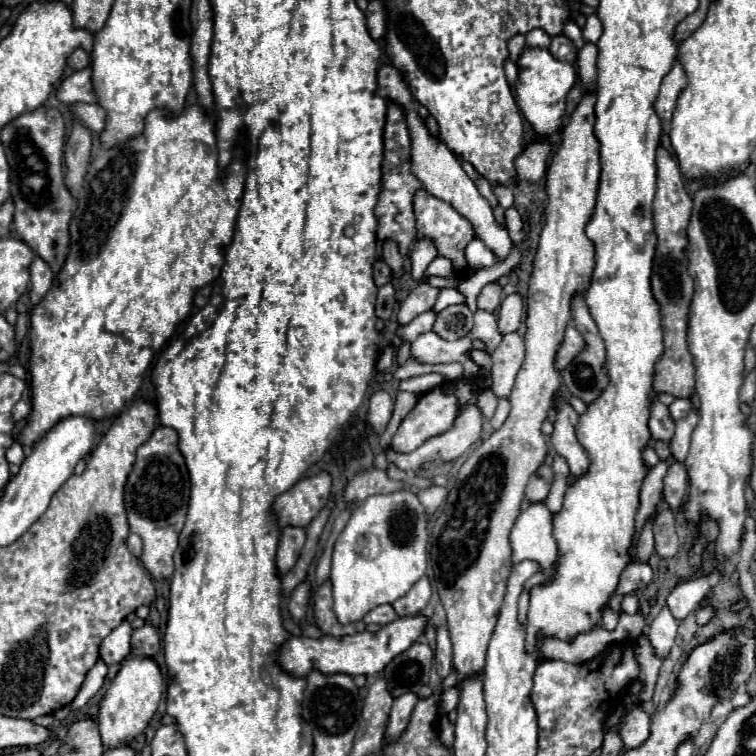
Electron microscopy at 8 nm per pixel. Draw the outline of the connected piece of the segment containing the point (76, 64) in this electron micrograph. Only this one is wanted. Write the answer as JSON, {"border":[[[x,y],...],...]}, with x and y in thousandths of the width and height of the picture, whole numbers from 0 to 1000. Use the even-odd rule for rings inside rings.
{"border":[[[99,63],[89,79],[89,85],[97,90],[97,93],[110,93],[118,87],[118,71],[110,66],[110,63]]]}

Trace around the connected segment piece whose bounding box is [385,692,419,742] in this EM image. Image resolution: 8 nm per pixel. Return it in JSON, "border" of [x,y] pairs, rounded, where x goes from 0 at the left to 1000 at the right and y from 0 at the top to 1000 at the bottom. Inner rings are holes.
{"border":[[[536,915],[536,921],[528,921],[522,923],[520,929],[520,937],[517,937],[517,947],[515,947],[515,960],[512,960],[512,968],[509,968],[509,981],[515,979],[522,979],[538,960],[541,955],[541,947],[552,931],[552,918],[546,915]]]}

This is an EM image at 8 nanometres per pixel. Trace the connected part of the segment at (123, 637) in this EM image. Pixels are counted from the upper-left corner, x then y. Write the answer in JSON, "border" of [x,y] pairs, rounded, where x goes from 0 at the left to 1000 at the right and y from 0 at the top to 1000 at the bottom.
{"border":[[[163,820],[155,831],[149,831],[149,836],[136,847],[134,852],[134,870],[142,878],[157,878],[171,868],[171,844],[173,844],[173,825],[168,820]]]}

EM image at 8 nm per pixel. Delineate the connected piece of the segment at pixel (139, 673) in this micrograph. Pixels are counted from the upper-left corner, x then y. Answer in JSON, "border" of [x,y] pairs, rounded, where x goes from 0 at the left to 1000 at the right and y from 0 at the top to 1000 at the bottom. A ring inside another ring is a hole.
{"border":[[[173,870],[168,873],[157,892],[149,897],[147,907],[142,910],[139,923],[131,931],[131,968],[139,989],[157,989],[173,984],[181,974],[189,971],[194,958],[200,955],[202,944],[208,942],[210,926],[216,918],[216,897],[210,881],[200,870]]]}

